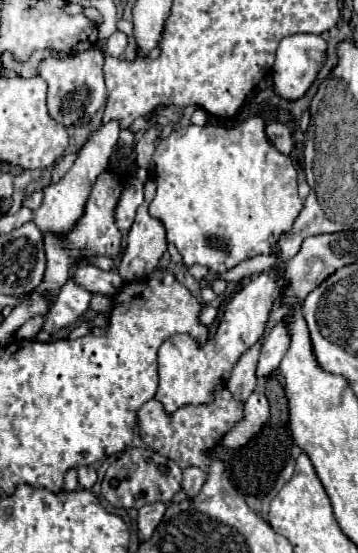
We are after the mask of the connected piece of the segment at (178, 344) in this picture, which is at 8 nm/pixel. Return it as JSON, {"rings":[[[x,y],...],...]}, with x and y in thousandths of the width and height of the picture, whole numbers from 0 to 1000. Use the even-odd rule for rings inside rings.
{"rings":[[[774,486],[735,490],[701,505],[673,526],[662,526],[628,555],[623,577],[606,591],[606,602],[578,613],[573,624],[550,624],[528,606],[483,606],[444,631],[444,703],[433,722],[461,732],[466,747],[494,743],[506,732],[584,729],[589,711],[634,693],[662,646],[707,624],[740,599],[740,580],[751,577],[751,559],[774,530]]]}

